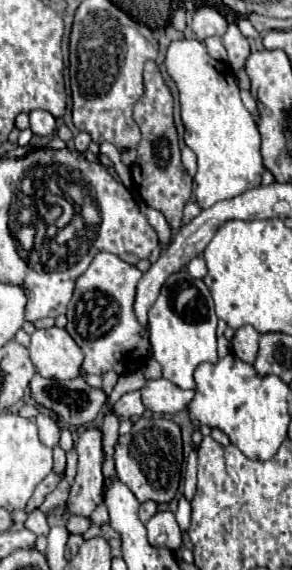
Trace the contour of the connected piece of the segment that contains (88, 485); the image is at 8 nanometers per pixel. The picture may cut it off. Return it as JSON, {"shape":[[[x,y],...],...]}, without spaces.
{"shape":[[[89,427],[77,439],[75,449],[79,453],[79,469],[77,469],[77,477],[75,477],[71,493],[69,493],[67,509],[73,515],[89,517],[95,511],[97,503],[103,501],[101,431],[95,427]]]}

